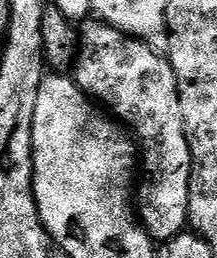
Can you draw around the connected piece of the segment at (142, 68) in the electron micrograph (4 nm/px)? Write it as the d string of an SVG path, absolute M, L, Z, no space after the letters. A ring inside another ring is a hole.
M98 18L82 21L78 33L79 55L75 57L73 65L74 82L86 96L102 105L116 121L122 122L129 129L141 153L141 179L137 184L137 219L152 241L171 240L181 235L188 227L189 182L191 181L191 151L185 138L179 87L171 61L162 51L154 52L151 49L154 47L148 41L129 36L121 29L105 24Z

